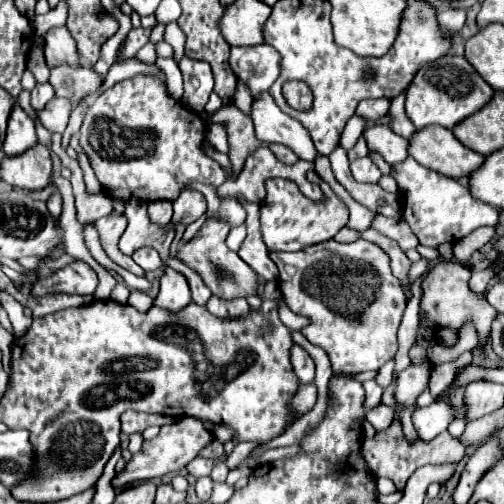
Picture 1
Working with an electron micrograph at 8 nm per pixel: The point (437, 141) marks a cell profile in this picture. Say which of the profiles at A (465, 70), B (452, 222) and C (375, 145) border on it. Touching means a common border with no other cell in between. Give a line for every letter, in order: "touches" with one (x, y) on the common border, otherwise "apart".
A: touches (435, 124)
B: touches (431, 168)
C: touches (407, 147)

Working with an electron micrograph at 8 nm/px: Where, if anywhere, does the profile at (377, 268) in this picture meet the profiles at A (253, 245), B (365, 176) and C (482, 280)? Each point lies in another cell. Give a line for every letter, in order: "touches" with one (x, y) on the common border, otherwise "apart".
A: touches (275, 265)
B: apart
C: apart

